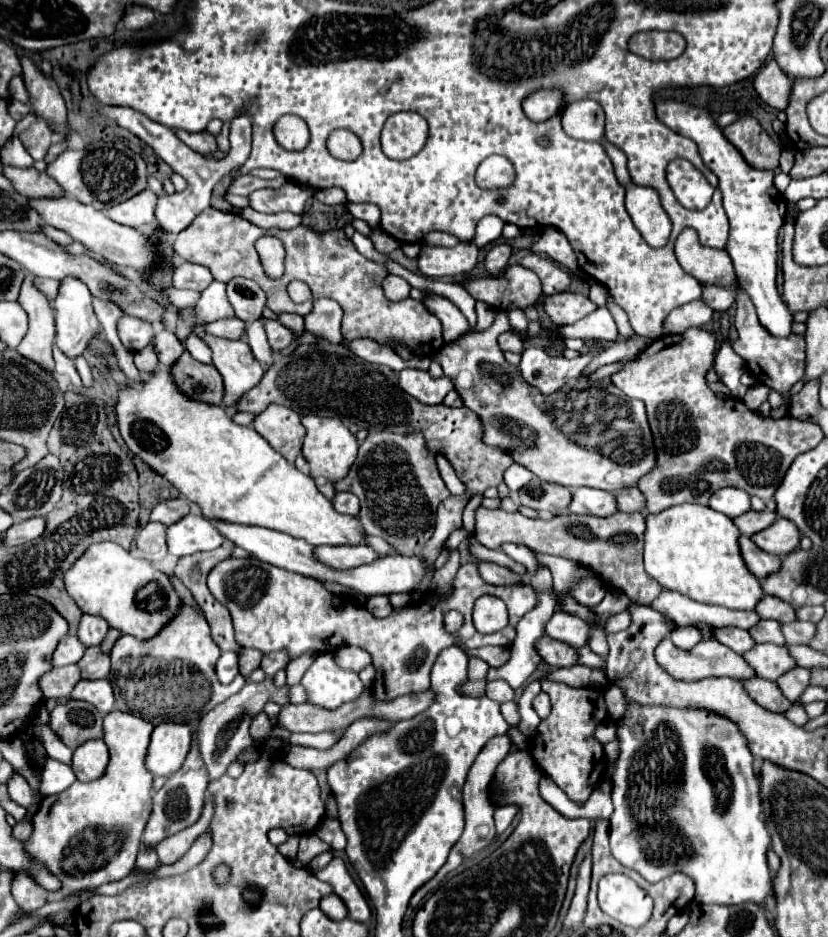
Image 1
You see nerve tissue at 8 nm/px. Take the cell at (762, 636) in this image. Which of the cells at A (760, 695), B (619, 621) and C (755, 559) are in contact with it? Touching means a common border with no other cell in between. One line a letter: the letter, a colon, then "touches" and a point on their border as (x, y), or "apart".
A: apart
B: apart
C: apart

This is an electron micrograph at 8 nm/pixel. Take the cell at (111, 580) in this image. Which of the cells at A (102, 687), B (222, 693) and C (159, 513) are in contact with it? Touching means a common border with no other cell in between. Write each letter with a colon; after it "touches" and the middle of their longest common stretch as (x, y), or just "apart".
A: apart
B: touches (158, 633)
C: apart

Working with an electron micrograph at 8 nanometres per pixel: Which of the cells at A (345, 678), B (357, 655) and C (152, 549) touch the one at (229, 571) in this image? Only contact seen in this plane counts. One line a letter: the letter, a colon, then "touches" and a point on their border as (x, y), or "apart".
A: touches (327, 652)
B: touches (361, 648)
C: apart

